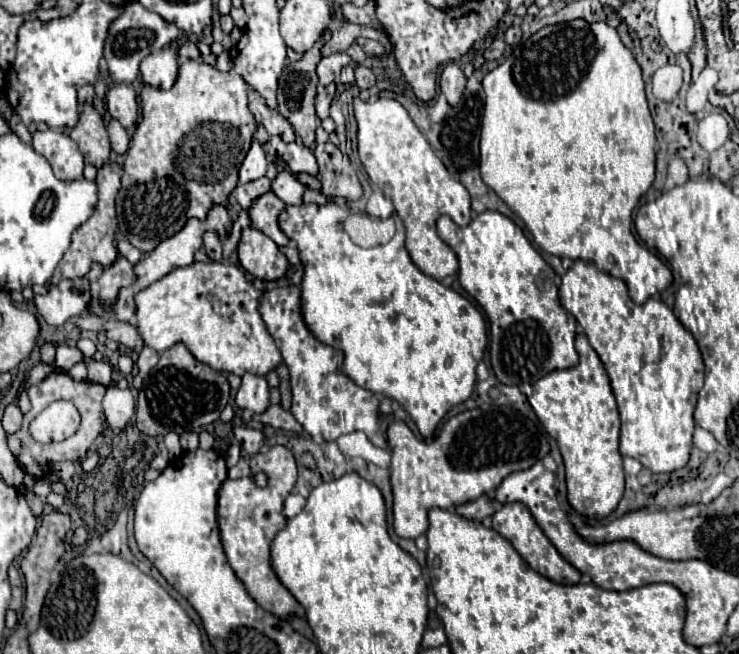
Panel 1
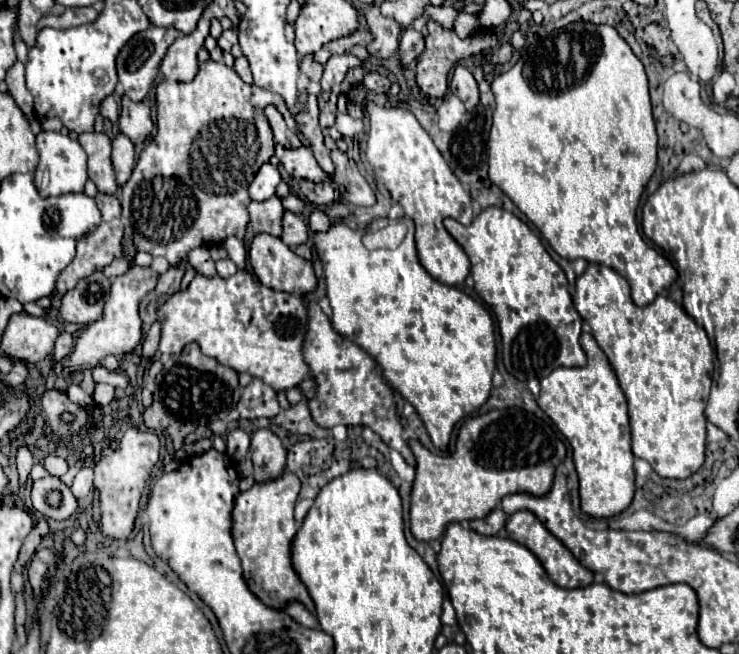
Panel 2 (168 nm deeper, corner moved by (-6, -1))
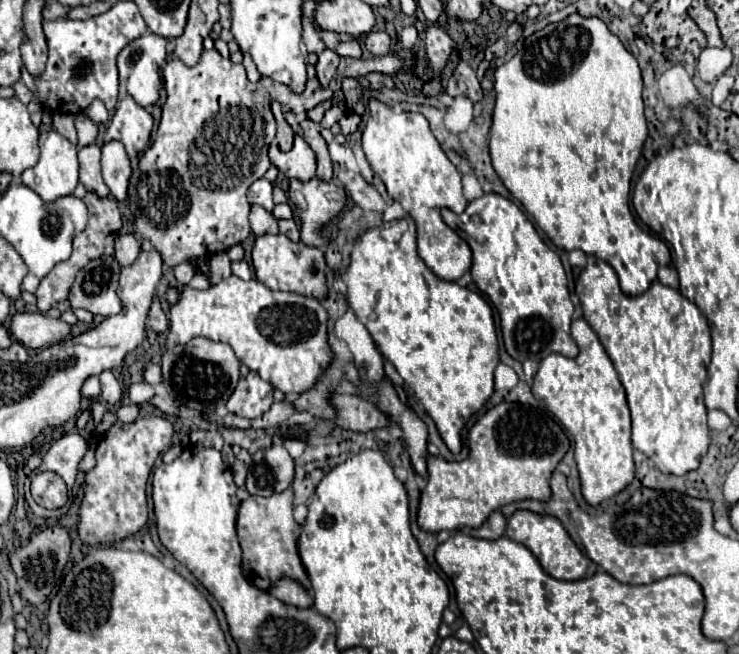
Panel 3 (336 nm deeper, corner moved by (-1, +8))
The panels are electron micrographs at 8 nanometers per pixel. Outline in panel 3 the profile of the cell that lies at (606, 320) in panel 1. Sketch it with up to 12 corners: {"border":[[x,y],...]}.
{"border":[[591,255],[585,321],[625,387],[663,473],[709,447],[709,323],[653,281],[625,295]]}

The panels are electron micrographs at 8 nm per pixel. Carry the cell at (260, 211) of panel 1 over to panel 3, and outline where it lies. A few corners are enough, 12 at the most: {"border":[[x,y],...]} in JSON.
{"border":[[279,219],[279,233],[299,241],[299,227],[293,219]]}

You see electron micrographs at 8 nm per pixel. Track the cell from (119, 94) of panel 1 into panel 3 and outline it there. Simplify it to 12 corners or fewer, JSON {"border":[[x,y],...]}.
{"border":[[127,95],[105,141],[119,139],[133,159],[151,137],[153,117]]}

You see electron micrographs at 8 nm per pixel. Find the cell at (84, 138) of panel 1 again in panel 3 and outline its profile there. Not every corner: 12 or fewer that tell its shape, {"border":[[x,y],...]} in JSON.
{"border":[[101,147],[79,149],[79,181],[99,197],[109,195],[101,175]]}

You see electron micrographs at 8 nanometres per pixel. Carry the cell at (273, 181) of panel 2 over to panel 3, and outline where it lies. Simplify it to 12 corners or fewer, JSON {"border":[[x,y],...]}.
{"border":[[257,179],[247,191],[247,201],[273,211],[273,183]]}

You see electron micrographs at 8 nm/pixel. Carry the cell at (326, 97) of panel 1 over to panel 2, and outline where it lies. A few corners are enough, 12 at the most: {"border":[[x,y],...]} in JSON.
{"border":[[330,92],[321,108],[320,126],[332,127],[337,113],[338,94]]}

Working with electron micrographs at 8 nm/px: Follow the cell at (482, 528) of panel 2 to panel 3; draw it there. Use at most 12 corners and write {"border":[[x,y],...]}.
{"border":[[493,511],[481,527],[469,535],[479,539],[499,539],[505,531],[501,511]]}

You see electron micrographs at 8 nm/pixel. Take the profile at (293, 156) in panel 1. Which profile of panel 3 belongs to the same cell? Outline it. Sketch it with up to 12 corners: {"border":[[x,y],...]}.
{"border":[[295,135],[291,151],[269,145],[271,163],[289,179],[315,177],[315,153]]}

